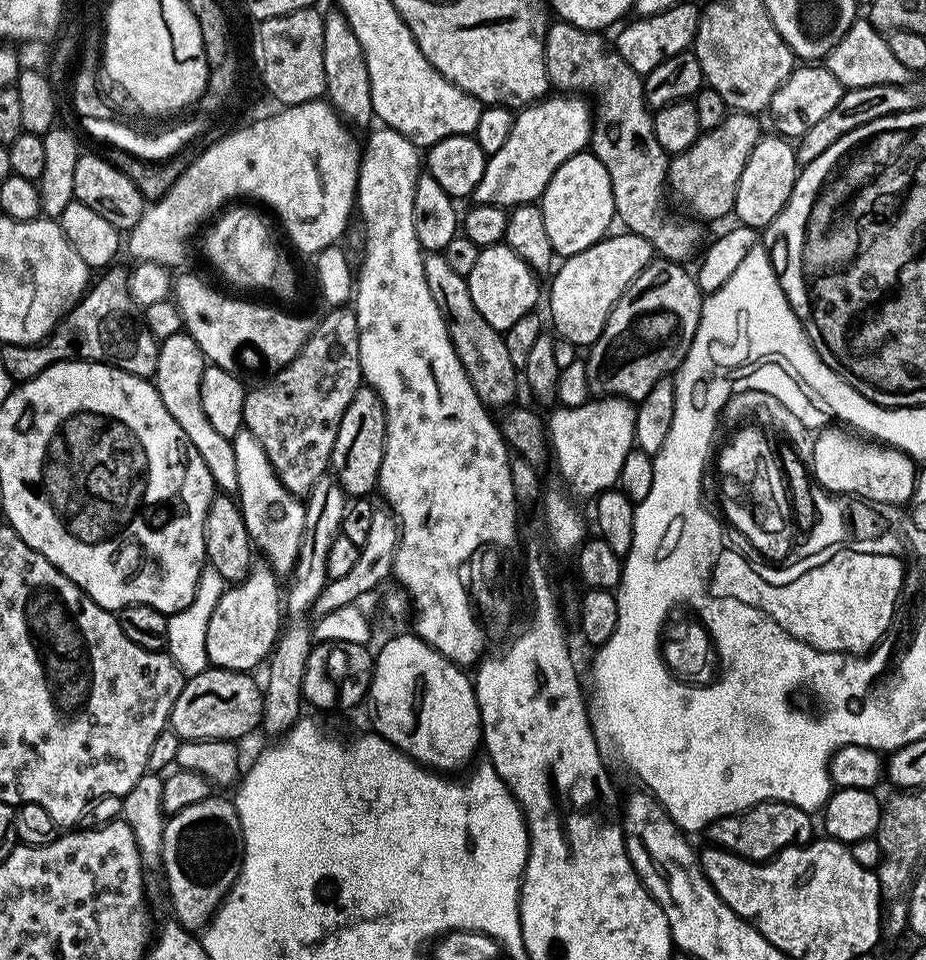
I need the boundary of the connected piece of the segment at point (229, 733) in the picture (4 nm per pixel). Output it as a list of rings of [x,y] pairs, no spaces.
[[[209,666],[206,671],[199,672],[196,676],[189,676],[184,681],[184,688],[172,707],[170,726],[180,735],[181,741],[185,740],[231,740],[240,742],[243,736],[248,736],[252,731],[261,727],[260,719],[264,709],[264,693],[261,685],[252,681],[253,677],[246,672],[231,672],[225,668]]]

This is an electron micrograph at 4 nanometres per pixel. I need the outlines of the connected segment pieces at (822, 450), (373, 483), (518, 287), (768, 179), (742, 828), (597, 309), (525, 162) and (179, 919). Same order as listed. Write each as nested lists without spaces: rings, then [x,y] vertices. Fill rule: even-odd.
[[[834,421],[831,423],[831,426],[817,429],[816,436],[818,436],[819,441],[816,444],[816,449],[814,449],[812,452],[812,464],[813,465],[811,464],[811,467],[814,469],[815,483],[817,480],[818,483],[816,483],[816,484],[819,485],[819,487],[821,489],[827,490],[829,493],[832,493],[832,494],[836,494],[836,493],[844,494],[844,484],[854,483],[854,493],[857,497],[869,496],[869,498],[867,498],[869,501],[883,502],[884,499],[890,495],[890,488],[888,488],[888,480],[892,484],[900,483],[899,484],[900,486],[904,486],[904,485],[908,484],[908,482],[909,482],[909,473],[908,473],[909,466],[907,464],[908,456],[905,455],[904,452],[899,452],[898,449],[896,449],[896,448],[891,448],[891,450],[878,450],[878,448],[868,448],[868,446],[856,446],[856,434],[858,434],[858,432],[856,432],[856,428],[852,428],[852,426],[845,426],[840,421]],[[846,456],[853,459],[853,466],[856,468],[854,470],[854,478],[846,478]]]
[[[361,386],[354,394],[342,422],[338,426],[338,438],[334,438],[331,475],[342,486],[345,494],[352,498],[368,498],[377,491],[386,438],[386,414],[380,395],[374,389]]]
[[[506,243],[491,244],[489,248],[481,248],[478,254],[478,263],[474,270],[470,270],[468,275],[468,285],[470,286],[470,298],[474,301],[474,306],[478,306],[482,318],[494,326],[501,334],[510,330],[518,318],[522,318],[527,312],[533,311],[537,307],[536,303],[541,303],[542,288],[537,273],[532,271],[532,267]]]
[[[779,134],[771,135],[761,135],[754,150],[750,150],[750,158],[746,158],[742,178],[738,178],[738,190],[734,198],[734,216],[738,218],[736,220],[741,225],[757,230],[767,229],[778,218],[794,190],[798,175],[793,141]]]
[[[765,802],[757,804],[742,812],[735,812],[732,816],[724,816],[716,820],[706,830],[713,845],[725,848],[727,852],[737,852],[747,860],[763,862],[771,860],[783,848],[790,848],[798,844],[807,844],[813,839],[813,817],[793,804],[779,802]]]
[[[620,230],[617,236],[609,234],[594,246],[563,257],[559,261],[560,269],[558,264],[551,273],[552,289],[546,292],[548,312],[556,327],[555,335],[577,346],[591,346],[602,334],[606,318],[610,318],[610,310],[614,310],[626,286],[630,286],[630,282],[634,282],[634,278],[638,278],[638,274],[642,274],[653,259],[652,244],[627,230]]]
[[[576,94],[556,95],[560,96],[549,95],[516,112],[510,138],[506,138],[498,154],[488,157],[482,182],[478,182],[472,192],[471,199],[475,203],[493,204],[505,210],[511,210],[517,204],[535,204],[543,196],[550,178],[554,178],[554,170],[558,170],[566,158],[589,147],[594,119],[589,101]]]
[[[213,794],[202,802],[194,802],[194,806],[186,806],[186,810],[171,813],[164,822],[160,864],[164,868],[164,880],[168,883],[168,896],[172,899],[172,912],[176,915],[173,916],[175,923],[189,930],[207,928],[209,920],[234,886],[243,861],[244,831],[235,803],[229,797],[227,800],[224,796]]]

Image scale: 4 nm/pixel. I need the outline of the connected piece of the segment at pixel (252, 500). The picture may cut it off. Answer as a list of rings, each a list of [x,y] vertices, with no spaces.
[[[242,430],[231,437],[231,441],[236,467],[235,495],[252,539],[252,547],[259,555],[260,552],[264,555],[263,563],[277,577],[291,577],[298,562],[298,550],[302,550],[302,534],[306,530],[305,501],[282,486],[274,466],[270,466],[270,458],[266,458],[266,450],[262,450],[262,442],[258,442],[254,434]]]

